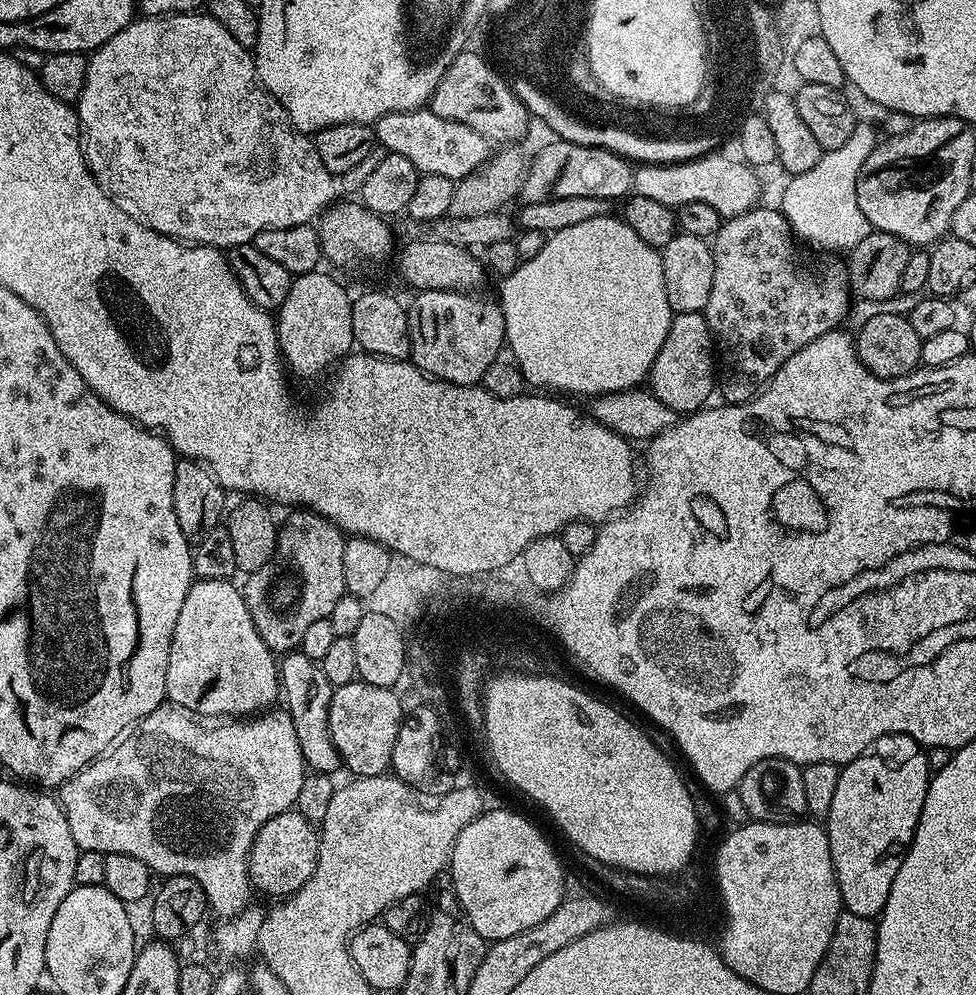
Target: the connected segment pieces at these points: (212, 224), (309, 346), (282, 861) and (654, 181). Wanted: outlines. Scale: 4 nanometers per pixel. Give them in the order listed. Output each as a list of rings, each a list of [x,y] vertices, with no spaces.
[[[182,12],[179,16],[144,16],[133,20],[126,26],[126,30],[118,30],[118,34],[110,38],[110,42],[88,56],[86,86],[82,86],[82,94],[74,107],[76,118],[80,122],[84,160],[104,193],[127,216],[134,217],[141,224],[147,224],[149,228],[163,236],[170,236],[173,240],[227,250],[239,244],[251,244],[252,239],[267,228],[312,224],[337,199],[337,177],[332,176],[326,166],[322,166],[315,139],[294,127],[282,105],[260,86],[253,53],[213,16]]]
[[[324,270],[307,272],[293,279],[286,302],[282,302],[274,316],[280,354],[293,377],[308,380],[311,376],[320,376],[353,351],[352,301],[347,290]]]
[[[289,810],[270,818],[258,830],[248,853],[248,875],[257,893],[265,892],[275,898],[287,898],[296,892],[314,874],[318,866],[320,833],[317,825],[312,824],[302,814]]]
[[[705,154],[674,164],[641,163],[632,174],[632,192],[642,198],[655,198],[674,210],[681,204],[702,202],[712,206],[722,218],[738,216],[757,207],[760,180],[756,176],[759,175],[739,158],[727,160],[718,155]]]

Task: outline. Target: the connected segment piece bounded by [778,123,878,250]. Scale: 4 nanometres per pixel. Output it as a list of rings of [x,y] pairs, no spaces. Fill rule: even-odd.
[[[857,123],[843,146],[824,152],[820,161],[811,170],[806,170],[806,174],[798,174],[787,181],[789,184],[784,188],[784,197],[778,203],[778,208],[784,213],[788,227],[799,239],[801,236],[820,248],[850,250],[868,236],[870,225],[866,214],[858,210],[856,183],[866,158],[877,143],[877,129],[871,124]]]

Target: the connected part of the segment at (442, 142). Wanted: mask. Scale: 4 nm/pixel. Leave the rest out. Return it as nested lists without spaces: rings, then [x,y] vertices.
[[[427,107],[386,114],[376,120],[374,131],[377,145],[385,153],[402,154],[402,158],[410,158],[410,162],[414,162],[417,172],[450,178],[454,182],[481,168],[490,155],[489,141],[484,140],[482,134],[470,130],[470,126],[462,126],[462,122],[438,118],[438,114]]]

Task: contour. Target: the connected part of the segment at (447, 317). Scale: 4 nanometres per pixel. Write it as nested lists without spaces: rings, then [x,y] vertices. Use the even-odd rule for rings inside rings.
[[[426,288],[415,293],[408,308],[411,363],[425,374],[447,384],[479,385],[486,369],[501,359],[506,348],[504,315],[499,303],[475,300],[467,292]]]

